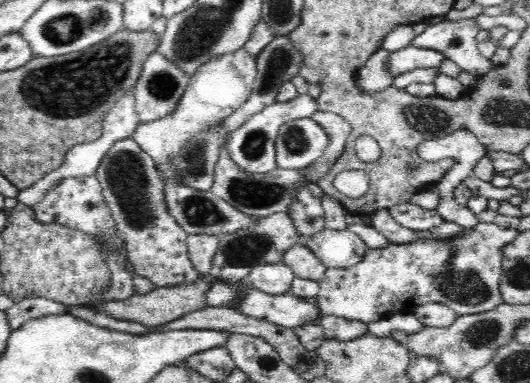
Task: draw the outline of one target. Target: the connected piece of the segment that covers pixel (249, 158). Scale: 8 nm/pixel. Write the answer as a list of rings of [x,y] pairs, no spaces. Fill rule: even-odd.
[[[307,91],[298,94],[294,99],[286,102],[276,102],[267,105],[262,111],[250,116],[244,125],[241,125],[229,139],[227,150],[230,157],[238,167],[249,173],[272,173],[278,169],[275,143],[279,134],[280,125],[290,119],[311,117],[319,110],[316,97],[312,97]]]

